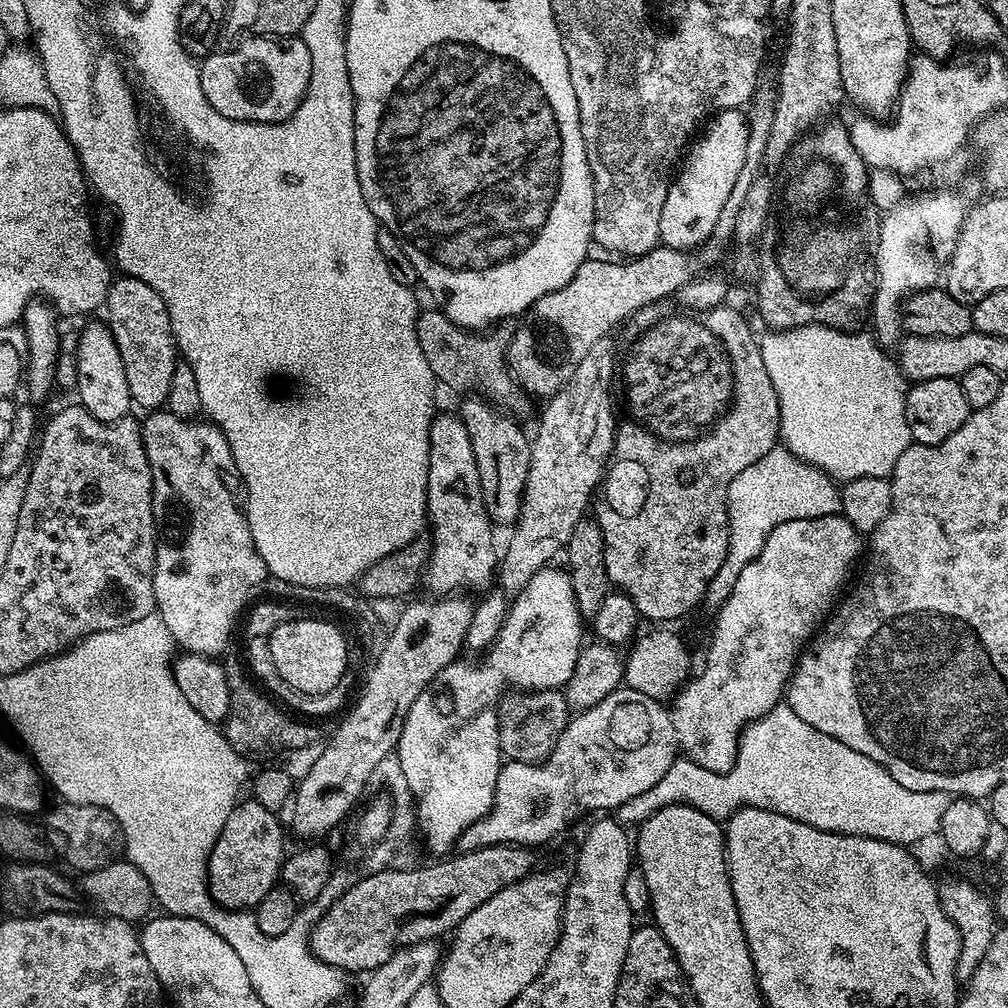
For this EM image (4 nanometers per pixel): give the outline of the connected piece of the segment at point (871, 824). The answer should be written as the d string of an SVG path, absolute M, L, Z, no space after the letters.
M786 702L776 705L774 710L749 724L740 734L740 753L736 755L734 766L729 772L714 772L698 766L693 760L679 759L670 766L670 770L656 782L650 790L632 798L616 810L616 818L626 826L638 826L658 809L667 805L688 804L702 811L708 817L724 822L739 808L761 808L798 822L806 822L818 830L843 832L846 836L865 836L891 844L913 846L927 836L935 837L940 831L942 814L950 806L953 797L947 792L915 792L906 790L902 782L896 781L874 758L866 758L850 746L836 744L831 736L823 736L814 731Z

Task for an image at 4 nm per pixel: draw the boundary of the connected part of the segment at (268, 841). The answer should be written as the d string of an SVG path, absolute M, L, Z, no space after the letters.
M244 798L232 809L230 818L226 818L226 826L222 834L218 834L218 842L208 859L210 891L213 900L222 908L229 910L252 910L277 887L280 880L280 867L284 865L284 828L273 809L257 802L254 798Z

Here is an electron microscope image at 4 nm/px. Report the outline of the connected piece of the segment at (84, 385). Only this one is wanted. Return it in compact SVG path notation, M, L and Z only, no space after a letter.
M107 323L88 324L80 332L76 340L76 392L78 403L90 414L99 420L120 420L133 411L130 385L126 382L126 366L122 366L122 354L118 354L118 346L114 342L114 334L109 330Z

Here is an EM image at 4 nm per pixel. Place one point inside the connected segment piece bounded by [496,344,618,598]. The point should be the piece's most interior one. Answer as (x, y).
(566, 467)

